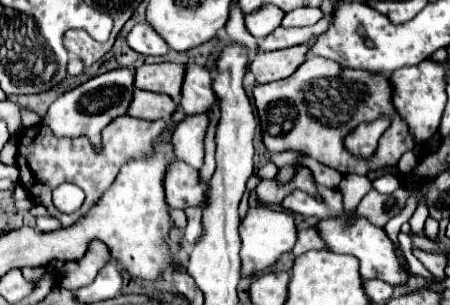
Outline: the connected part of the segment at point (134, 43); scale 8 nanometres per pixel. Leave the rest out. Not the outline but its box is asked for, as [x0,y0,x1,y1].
[127,21,169,55]

